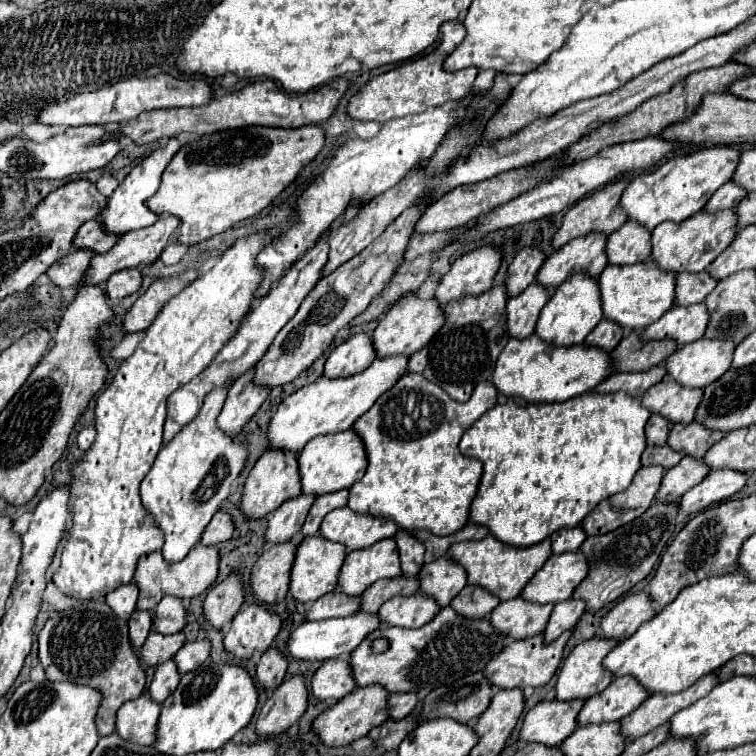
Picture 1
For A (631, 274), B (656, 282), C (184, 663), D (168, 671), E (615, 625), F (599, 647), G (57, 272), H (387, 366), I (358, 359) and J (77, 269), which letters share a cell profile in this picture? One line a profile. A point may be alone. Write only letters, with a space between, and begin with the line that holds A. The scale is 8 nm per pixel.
A B
C
D
E
F
G J
H
I

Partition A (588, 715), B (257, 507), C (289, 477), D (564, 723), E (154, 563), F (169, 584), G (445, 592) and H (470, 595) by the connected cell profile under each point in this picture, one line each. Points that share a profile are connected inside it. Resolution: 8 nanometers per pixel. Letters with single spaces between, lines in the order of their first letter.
A
B C
D
E F
G
H

